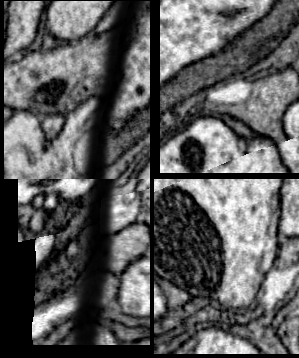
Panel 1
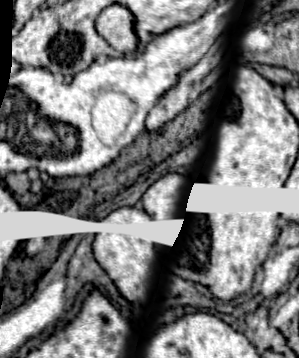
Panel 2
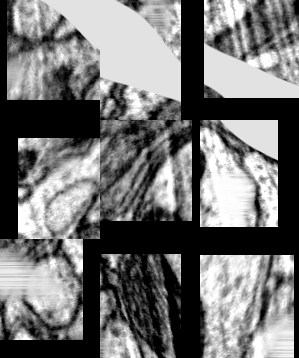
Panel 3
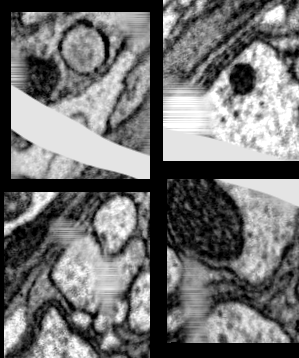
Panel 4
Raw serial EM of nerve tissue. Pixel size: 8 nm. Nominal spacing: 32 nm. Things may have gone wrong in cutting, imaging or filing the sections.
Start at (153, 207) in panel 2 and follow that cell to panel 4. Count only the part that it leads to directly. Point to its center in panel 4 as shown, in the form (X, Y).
(116, 219)

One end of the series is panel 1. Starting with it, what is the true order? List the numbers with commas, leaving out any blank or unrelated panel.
1, 3, 2, 4

